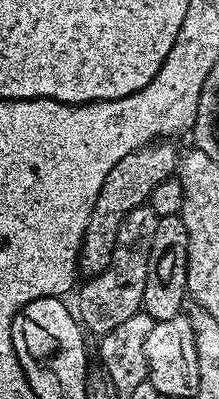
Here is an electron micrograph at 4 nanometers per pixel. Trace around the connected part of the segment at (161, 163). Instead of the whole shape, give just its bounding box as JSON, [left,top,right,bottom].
[77,139,179,279]

